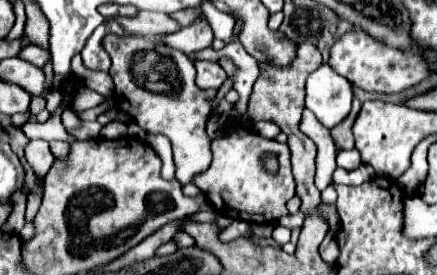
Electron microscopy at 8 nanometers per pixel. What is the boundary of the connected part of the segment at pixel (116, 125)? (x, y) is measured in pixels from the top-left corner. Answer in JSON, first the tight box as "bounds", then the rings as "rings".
{"bounds":[101,122,127,138],"rings":[[[109,122],[109,124],[105,124],[103,128],[101,128],[101,136],[103,138],[121,138],[121,136],[125,136],[127,134],[127,126],[123,124],[123,122]]]}

